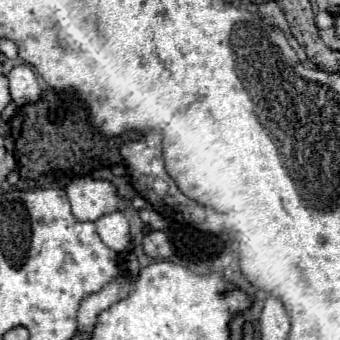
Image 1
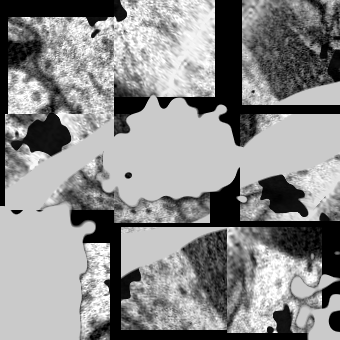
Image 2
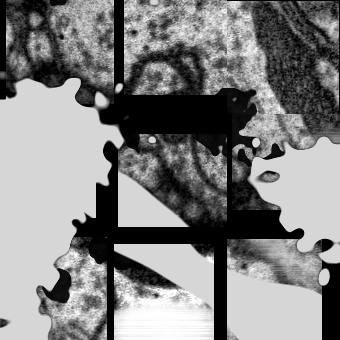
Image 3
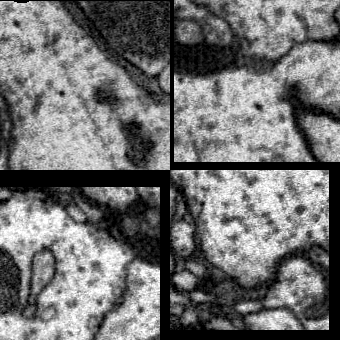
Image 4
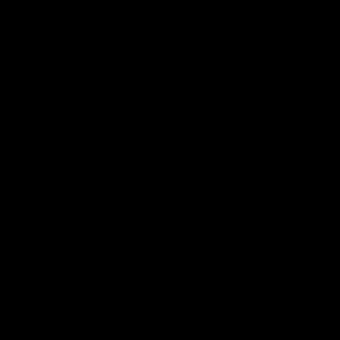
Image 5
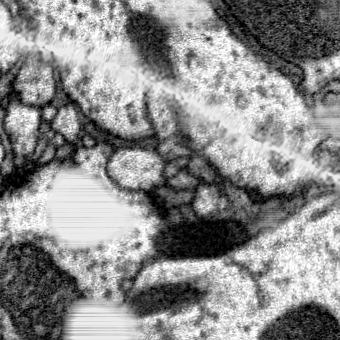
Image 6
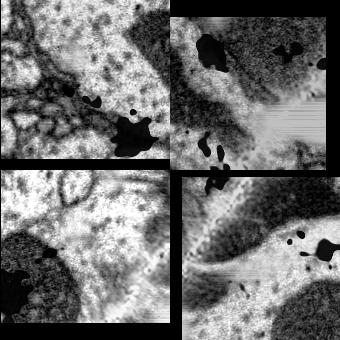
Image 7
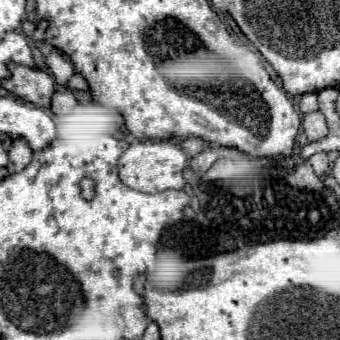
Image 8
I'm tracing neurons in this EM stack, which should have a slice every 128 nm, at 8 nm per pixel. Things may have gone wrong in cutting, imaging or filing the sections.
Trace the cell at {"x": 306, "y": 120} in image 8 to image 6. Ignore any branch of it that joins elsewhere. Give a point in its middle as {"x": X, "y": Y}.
{"x": 338, "y": 141}

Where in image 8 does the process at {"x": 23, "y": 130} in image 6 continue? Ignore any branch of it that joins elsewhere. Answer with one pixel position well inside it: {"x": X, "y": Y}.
{"x": 20, "y": 155}

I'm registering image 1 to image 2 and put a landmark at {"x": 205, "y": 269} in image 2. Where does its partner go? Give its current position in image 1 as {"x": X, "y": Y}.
{"x": 287, "y": 147}

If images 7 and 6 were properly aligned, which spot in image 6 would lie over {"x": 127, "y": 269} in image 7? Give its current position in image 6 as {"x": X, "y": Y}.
{"x": 141, "y": 278}

